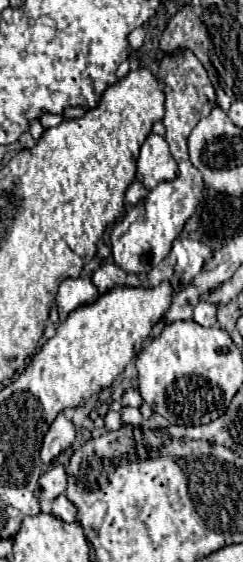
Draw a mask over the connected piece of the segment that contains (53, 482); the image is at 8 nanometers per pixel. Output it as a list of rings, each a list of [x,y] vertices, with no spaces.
[[[55,465],[39,477],[39,489],[41,489],[43,499],[53,501],[61,493],[65,493],[65,487],[67,487],[67,475],[65,475],[63,465]]]

